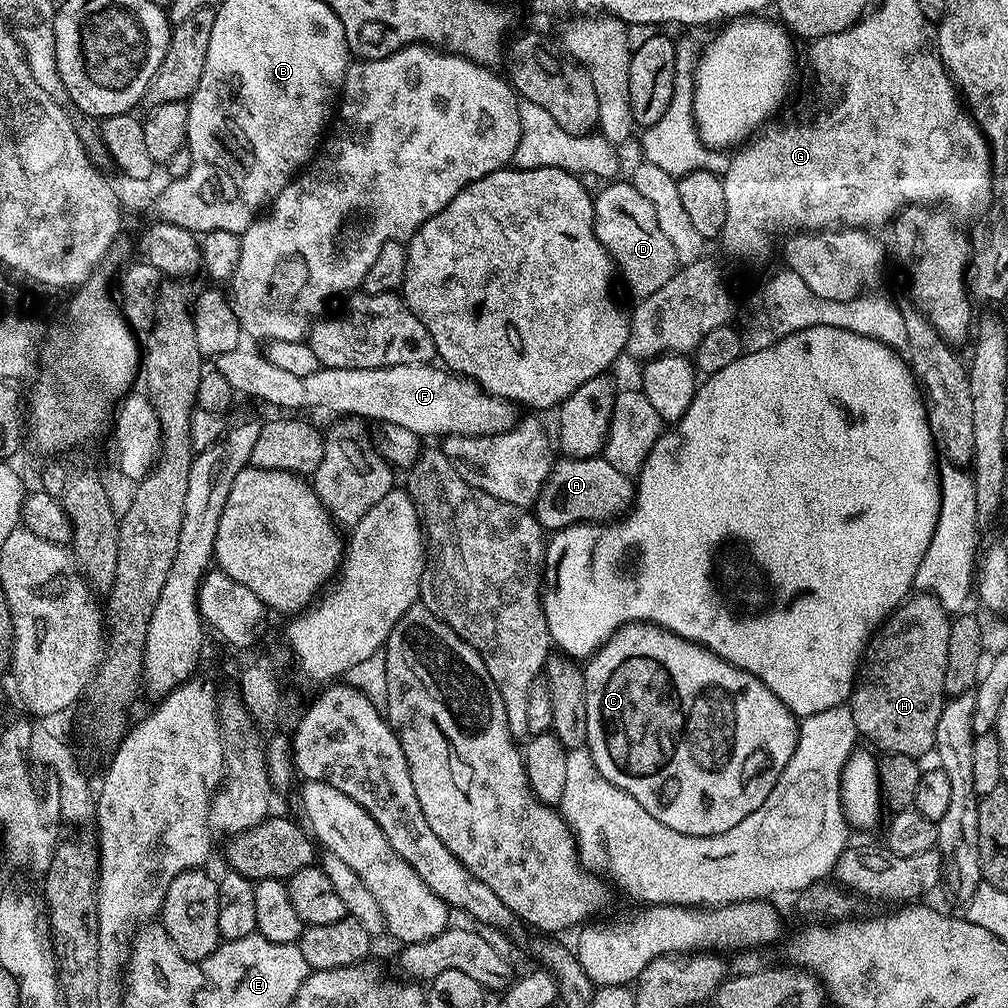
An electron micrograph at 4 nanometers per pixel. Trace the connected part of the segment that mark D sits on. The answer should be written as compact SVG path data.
M608 182L599 193L595 193L594 230L598 242L612 255L612 263L618 269L618 276L636 295L643 298L654 294L654 290L662 290L666 282L675 274L678 261L674 254L674 246L670 246L670 238L658 226L658 214L654 214L654 206L630 182Z

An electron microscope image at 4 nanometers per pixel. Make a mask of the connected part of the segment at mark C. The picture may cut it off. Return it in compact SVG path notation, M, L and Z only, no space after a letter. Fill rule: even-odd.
M625 624L598 651L592 653L583 670L586 682L586 747L594 758L597 770L612 784L630 793L647 812L658 818L658 822L670 826L672 830L691 836L709 836L734 830L742 818L754 814L754 810L766 802L770 790L774 790L782 770L786 770L796 749L796 739L800 736L798 717L757 676L724 660L703 644L696 644L676 632L667 632L657 624Z

